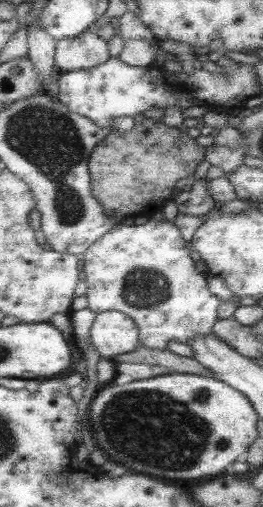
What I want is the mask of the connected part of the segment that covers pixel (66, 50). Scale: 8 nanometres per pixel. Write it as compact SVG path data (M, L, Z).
M87 31L71 39L62 39L54 46L54 66L59 72L85 70L104 63L109 58L107 42Z

